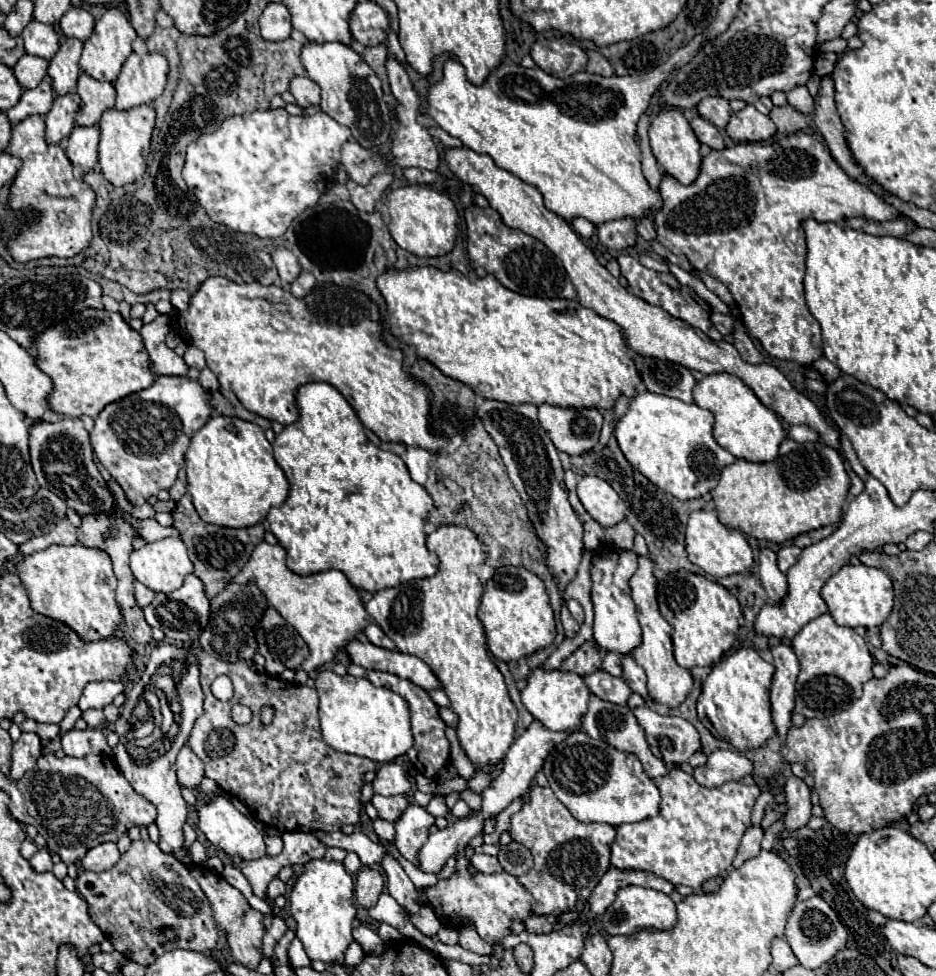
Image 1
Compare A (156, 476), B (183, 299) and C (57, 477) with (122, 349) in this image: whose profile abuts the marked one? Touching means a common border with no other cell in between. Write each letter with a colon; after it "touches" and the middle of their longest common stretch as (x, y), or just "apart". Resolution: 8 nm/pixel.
A: touches (125, 396)
B: apart
C: touches (71, 417)

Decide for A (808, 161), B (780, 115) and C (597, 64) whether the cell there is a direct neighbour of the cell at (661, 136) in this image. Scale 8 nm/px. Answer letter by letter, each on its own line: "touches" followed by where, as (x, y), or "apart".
A: touches (685, 184)
B: apart
C: apart

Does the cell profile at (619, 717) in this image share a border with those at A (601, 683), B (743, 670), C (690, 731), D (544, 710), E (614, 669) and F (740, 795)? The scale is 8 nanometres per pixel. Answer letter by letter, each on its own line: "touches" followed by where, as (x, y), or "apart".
A: touches (607, 700)
B: apart
C: touches (647, 741)
D: touches (586, 712)
E: apart
F: touches (665, 775)

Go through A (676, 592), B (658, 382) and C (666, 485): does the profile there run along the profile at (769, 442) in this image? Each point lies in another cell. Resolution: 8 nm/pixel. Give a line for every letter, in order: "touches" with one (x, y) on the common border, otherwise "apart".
A: apart
B: touches (693, 392)
C: touches (712, 430)

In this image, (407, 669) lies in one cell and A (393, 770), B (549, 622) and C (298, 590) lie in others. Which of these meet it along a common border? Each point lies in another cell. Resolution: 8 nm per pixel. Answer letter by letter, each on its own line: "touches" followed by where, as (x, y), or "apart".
A: apart
B: apart
C: touches (348, 641)

